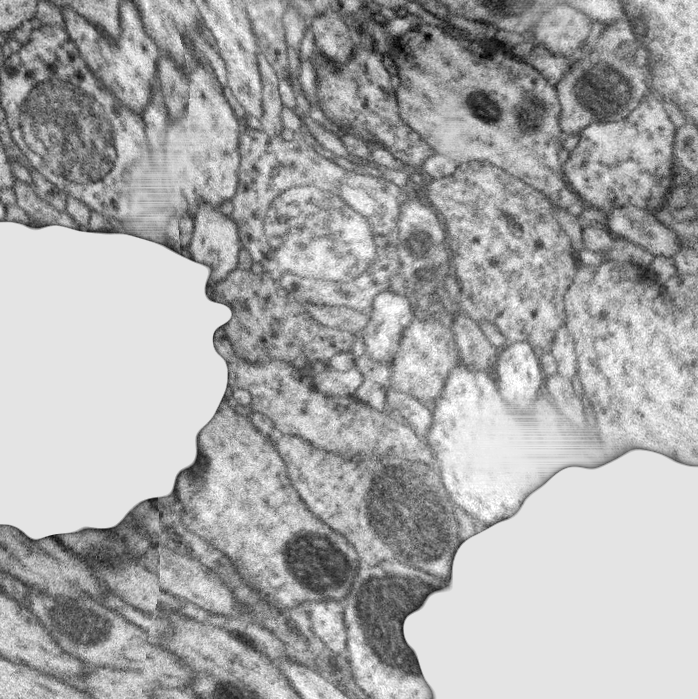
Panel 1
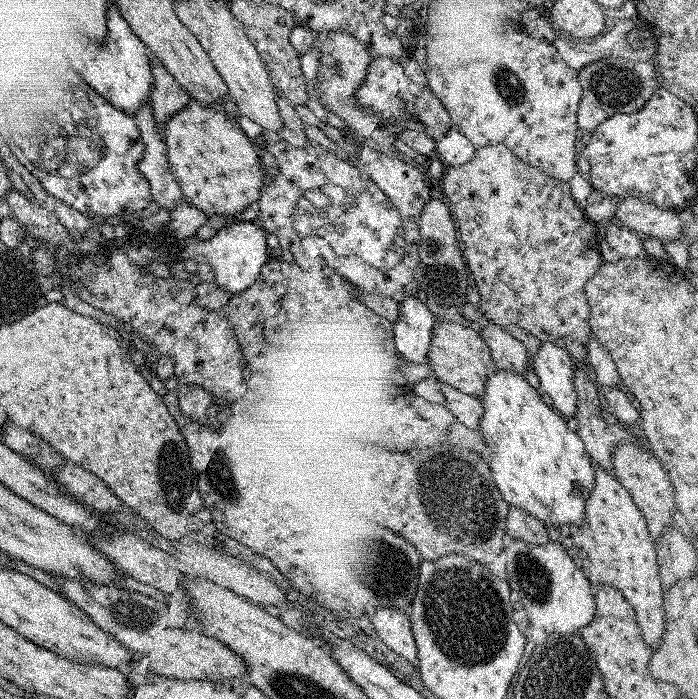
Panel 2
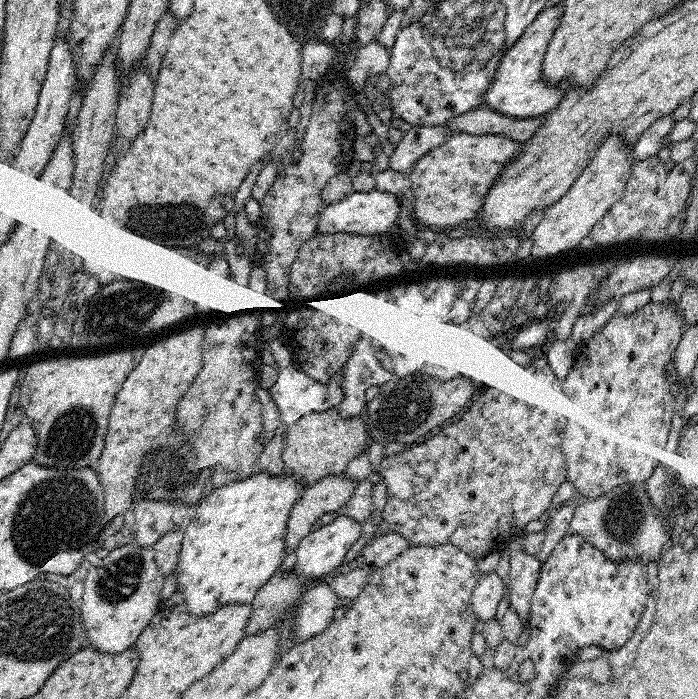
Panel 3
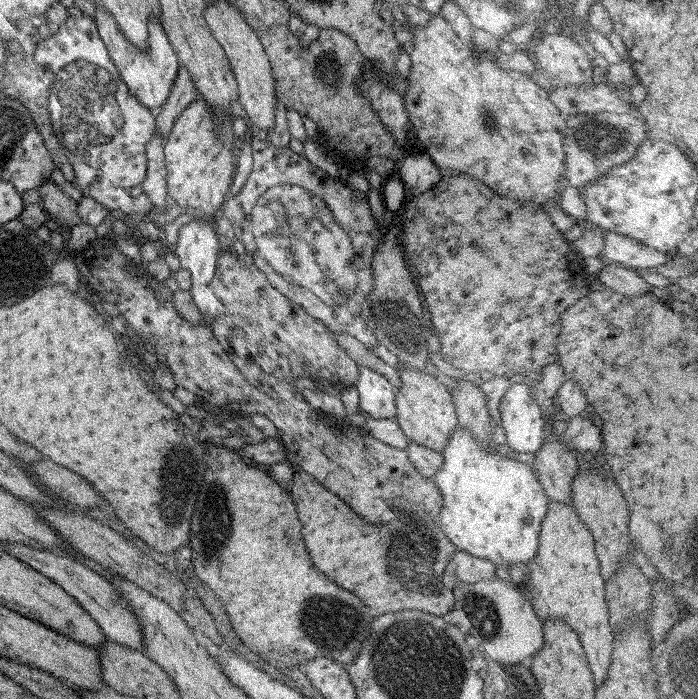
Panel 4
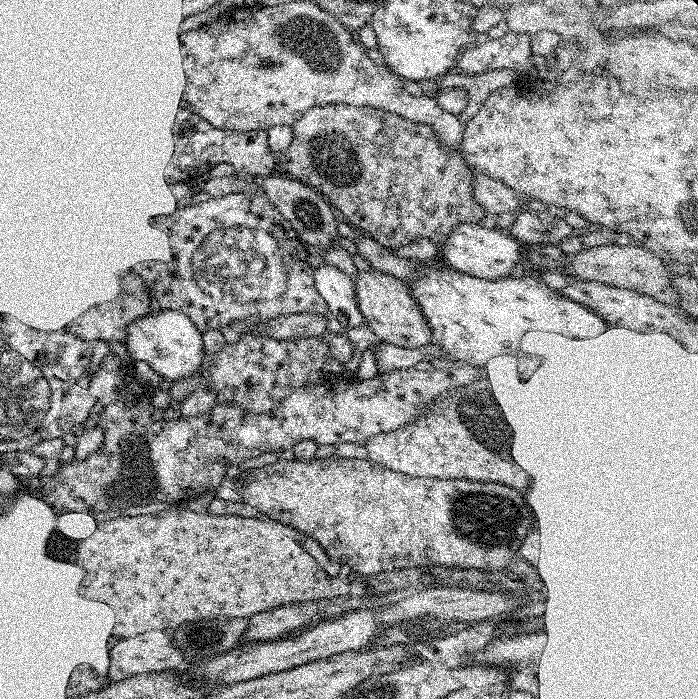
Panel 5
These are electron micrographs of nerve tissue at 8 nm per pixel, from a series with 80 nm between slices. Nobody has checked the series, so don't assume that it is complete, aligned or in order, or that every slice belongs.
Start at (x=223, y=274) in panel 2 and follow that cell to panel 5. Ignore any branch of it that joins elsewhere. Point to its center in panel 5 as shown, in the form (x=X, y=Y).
(x=169, y=343)

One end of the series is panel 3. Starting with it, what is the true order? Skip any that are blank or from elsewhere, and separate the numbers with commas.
3, 4, 2, 1, 5

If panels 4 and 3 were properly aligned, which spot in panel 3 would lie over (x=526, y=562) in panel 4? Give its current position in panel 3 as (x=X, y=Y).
(x=194, y=597)

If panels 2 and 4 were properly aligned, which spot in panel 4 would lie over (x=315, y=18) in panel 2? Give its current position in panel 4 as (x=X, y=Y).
(x=307, y=6)

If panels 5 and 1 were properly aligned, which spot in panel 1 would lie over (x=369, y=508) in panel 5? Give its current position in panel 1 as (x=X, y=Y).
(x=240, y=475)

